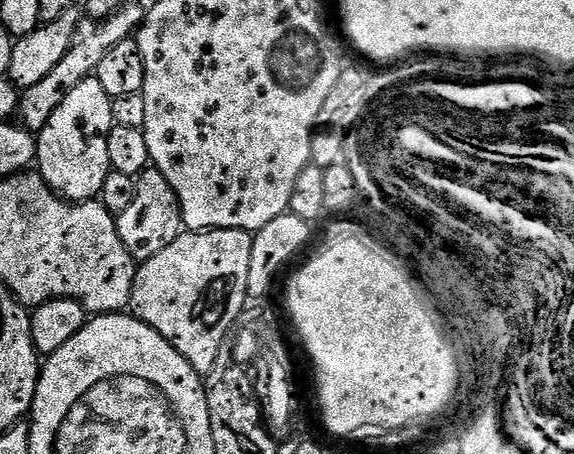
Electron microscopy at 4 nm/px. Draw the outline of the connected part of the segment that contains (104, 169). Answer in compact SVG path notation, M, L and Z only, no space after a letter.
M97 78L85 80L56 106L48 126L37 133L36 171L61 199L81 202L101 197L104 178L112 171L108 162L108 134L114 129L116 117L110 104L112 97Z

